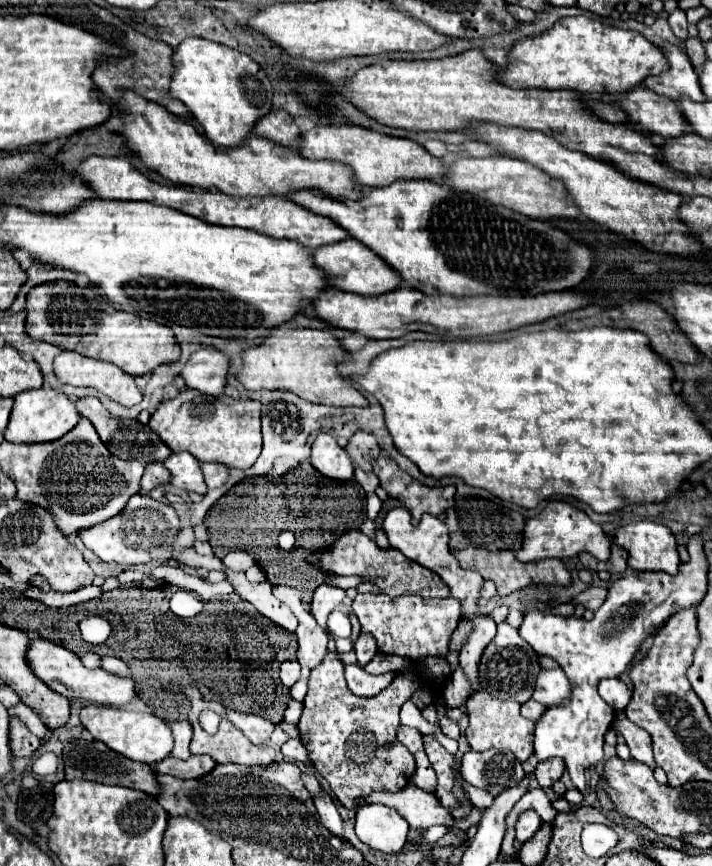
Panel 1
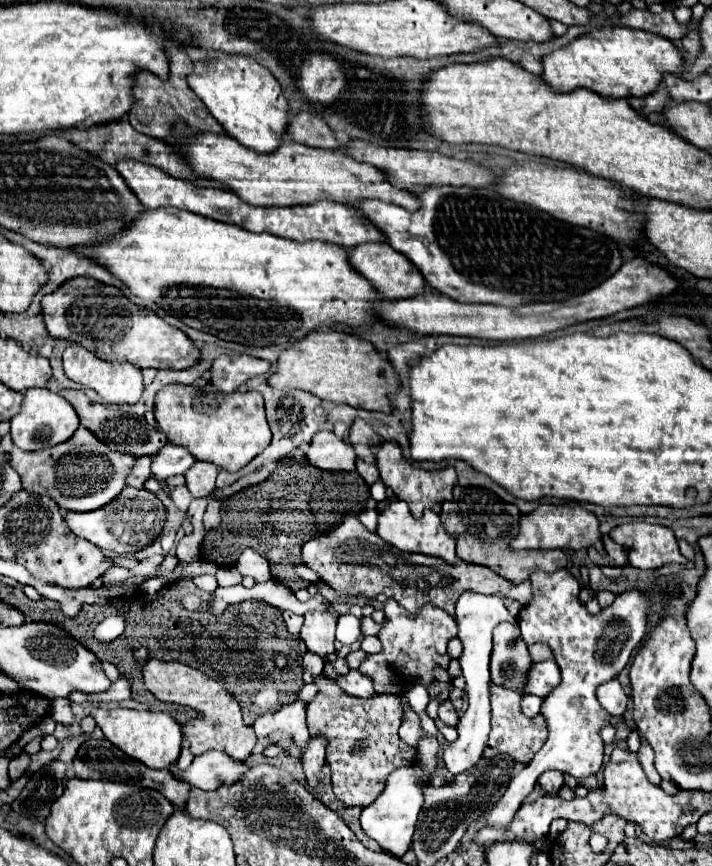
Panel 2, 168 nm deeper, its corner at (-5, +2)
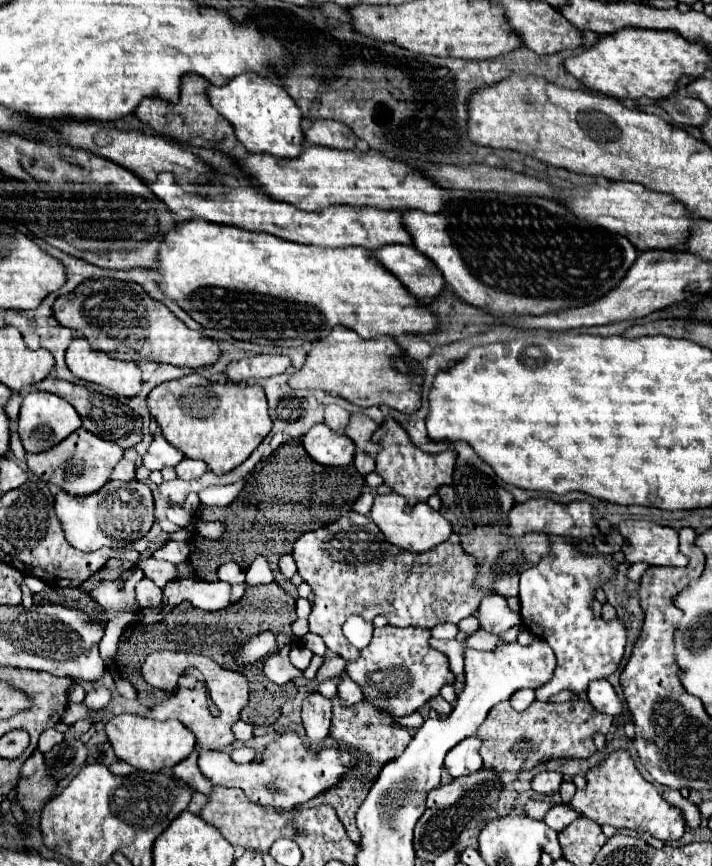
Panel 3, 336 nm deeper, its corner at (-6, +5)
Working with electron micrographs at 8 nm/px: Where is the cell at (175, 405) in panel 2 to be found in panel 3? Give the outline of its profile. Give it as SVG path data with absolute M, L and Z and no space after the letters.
M200 374L156 386L148 394L148 410L174 448L186 458L206 462L214 474L226 474L240 466L272 428L266 394L258 384L218 384Z

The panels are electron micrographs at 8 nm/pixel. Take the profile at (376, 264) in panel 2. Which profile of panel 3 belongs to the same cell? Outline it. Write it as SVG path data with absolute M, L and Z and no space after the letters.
M392 244L376 252L376 258L394 272L396 278L406 284L406 288L418 298L428 300L436 298L444 288L444 276L430 258L422 256L414 246Z

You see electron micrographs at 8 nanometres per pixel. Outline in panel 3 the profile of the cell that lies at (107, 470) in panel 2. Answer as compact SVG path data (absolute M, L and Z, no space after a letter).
M78 428L58 446L40 454L26 454L26 458L30 472L38 478L44 480L44 476L48 476L48 482L56 484L58 488L72 492L76 496L84 496L84 492L96 492L96 488L102 488L110 480L110 472L122 454L124 450L118 444L106 442L88 432L86 428Z

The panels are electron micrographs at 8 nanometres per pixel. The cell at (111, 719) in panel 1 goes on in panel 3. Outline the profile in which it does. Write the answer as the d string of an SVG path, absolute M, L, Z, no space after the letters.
M120 714L114 716L108 724L106 724L106 734L108 740L116 752L116 756L120 756L120 760L128 762L130 766L134 766L136 770L164 770L164 768L174 768L178 762L182 762L184 758L190 756L190 752L194 750L194 734L178 720L152 720L152 718L142 718L136 714Z

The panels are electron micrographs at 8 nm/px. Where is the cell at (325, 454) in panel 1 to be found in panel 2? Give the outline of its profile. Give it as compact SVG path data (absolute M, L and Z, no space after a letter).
M319 431L311 441L307 459L311 465L325 471L353 471L357 455L351 443L339 439L333 431Z

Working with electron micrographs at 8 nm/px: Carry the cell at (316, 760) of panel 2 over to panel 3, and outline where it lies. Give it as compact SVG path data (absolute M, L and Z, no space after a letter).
M306 692L302 702L302 722L312 744L320 744L332 726L332 700L318 692Z

